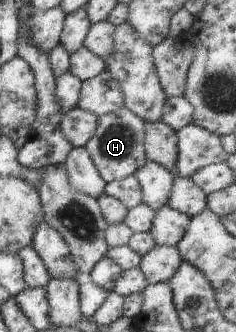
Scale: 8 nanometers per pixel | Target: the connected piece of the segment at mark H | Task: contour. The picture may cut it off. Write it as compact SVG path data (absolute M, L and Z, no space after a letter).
M124 106L110 114L98 116L97 131L86 143L85 149L105 183L131 177L145 163L145 125L139 116Z

